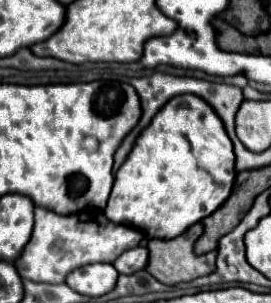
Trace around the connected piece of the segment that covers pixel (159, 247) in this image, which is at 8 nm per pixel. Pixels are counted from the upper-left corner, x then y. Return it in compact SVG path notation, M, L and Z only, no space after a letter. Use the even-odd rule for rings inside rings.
M196 223L186 233L174 239L150 239L150 263L146 271L164 285L176 285L208 275L212 267L194 253L196 239L204 233L204 225ZM164 253L164 269L162 269Z

